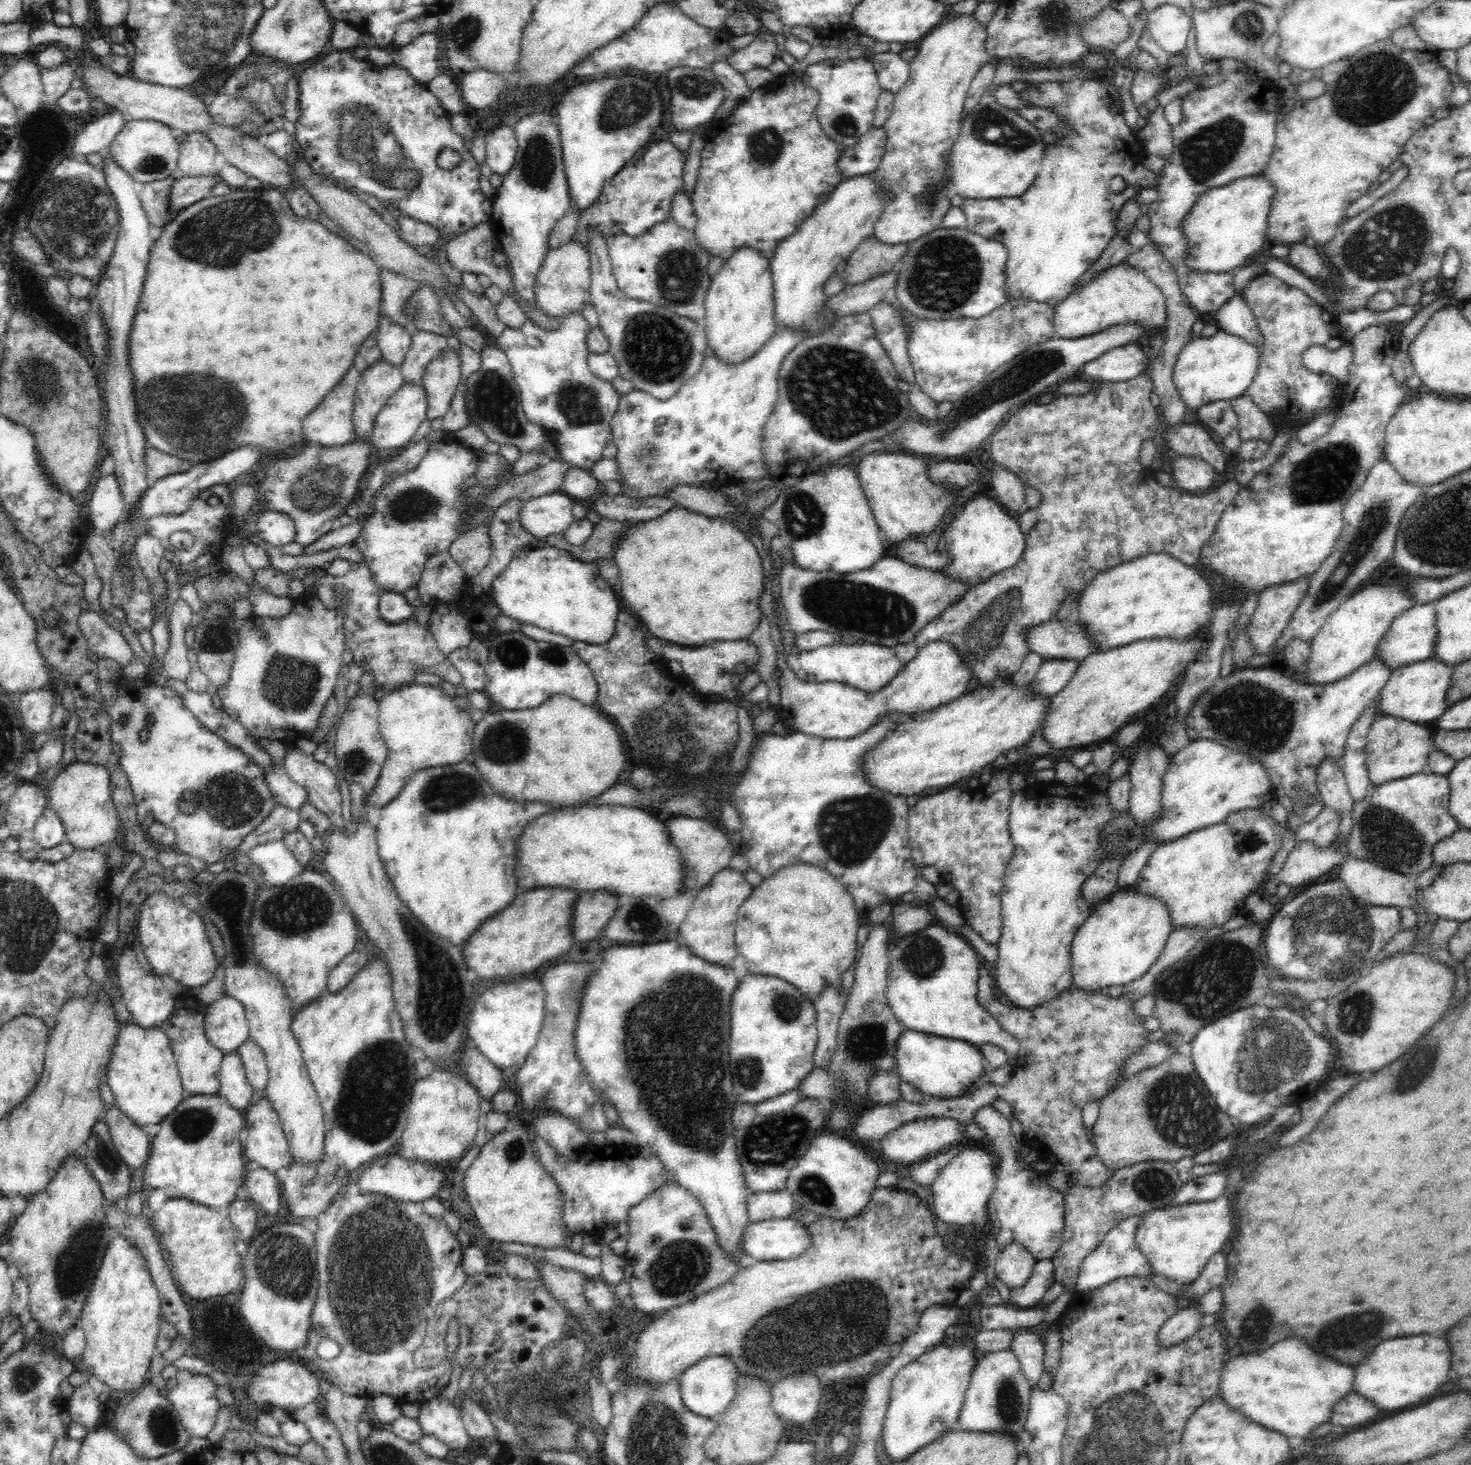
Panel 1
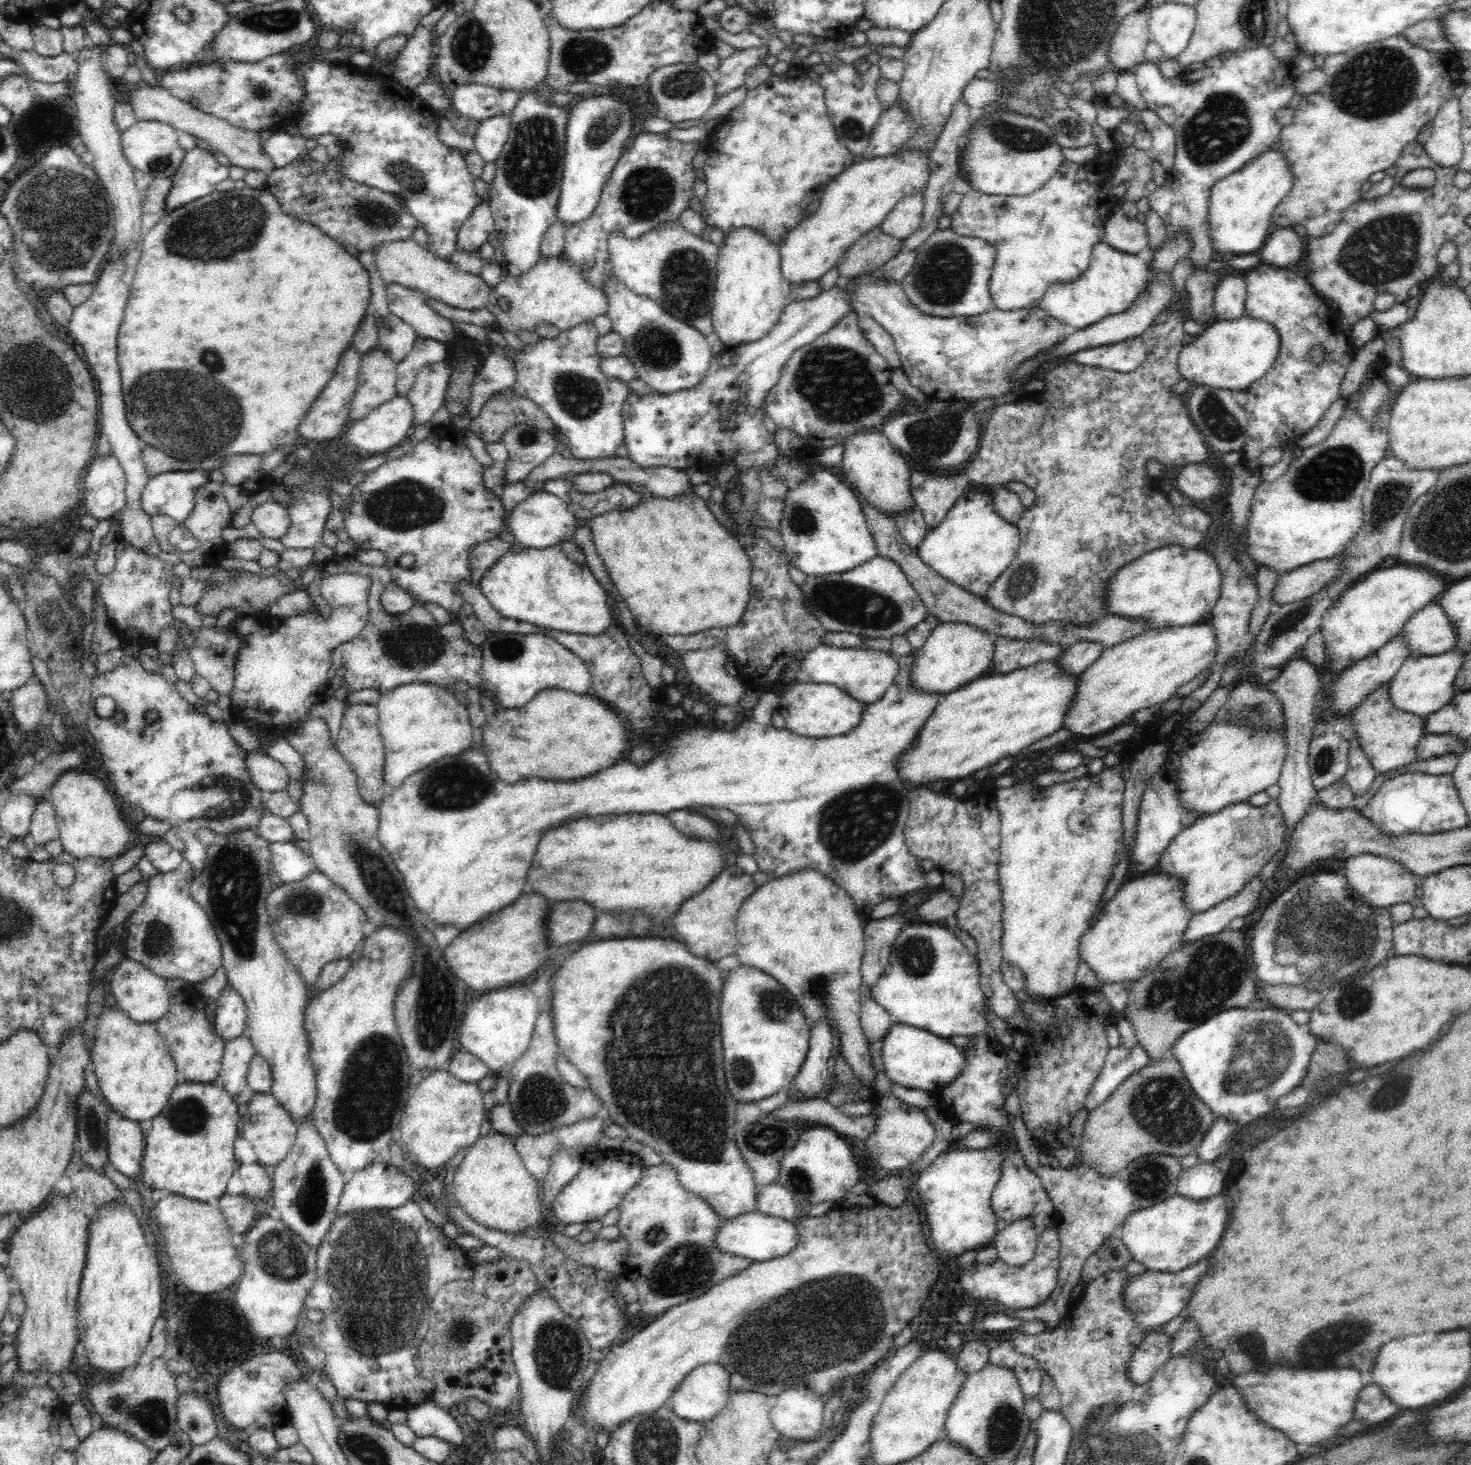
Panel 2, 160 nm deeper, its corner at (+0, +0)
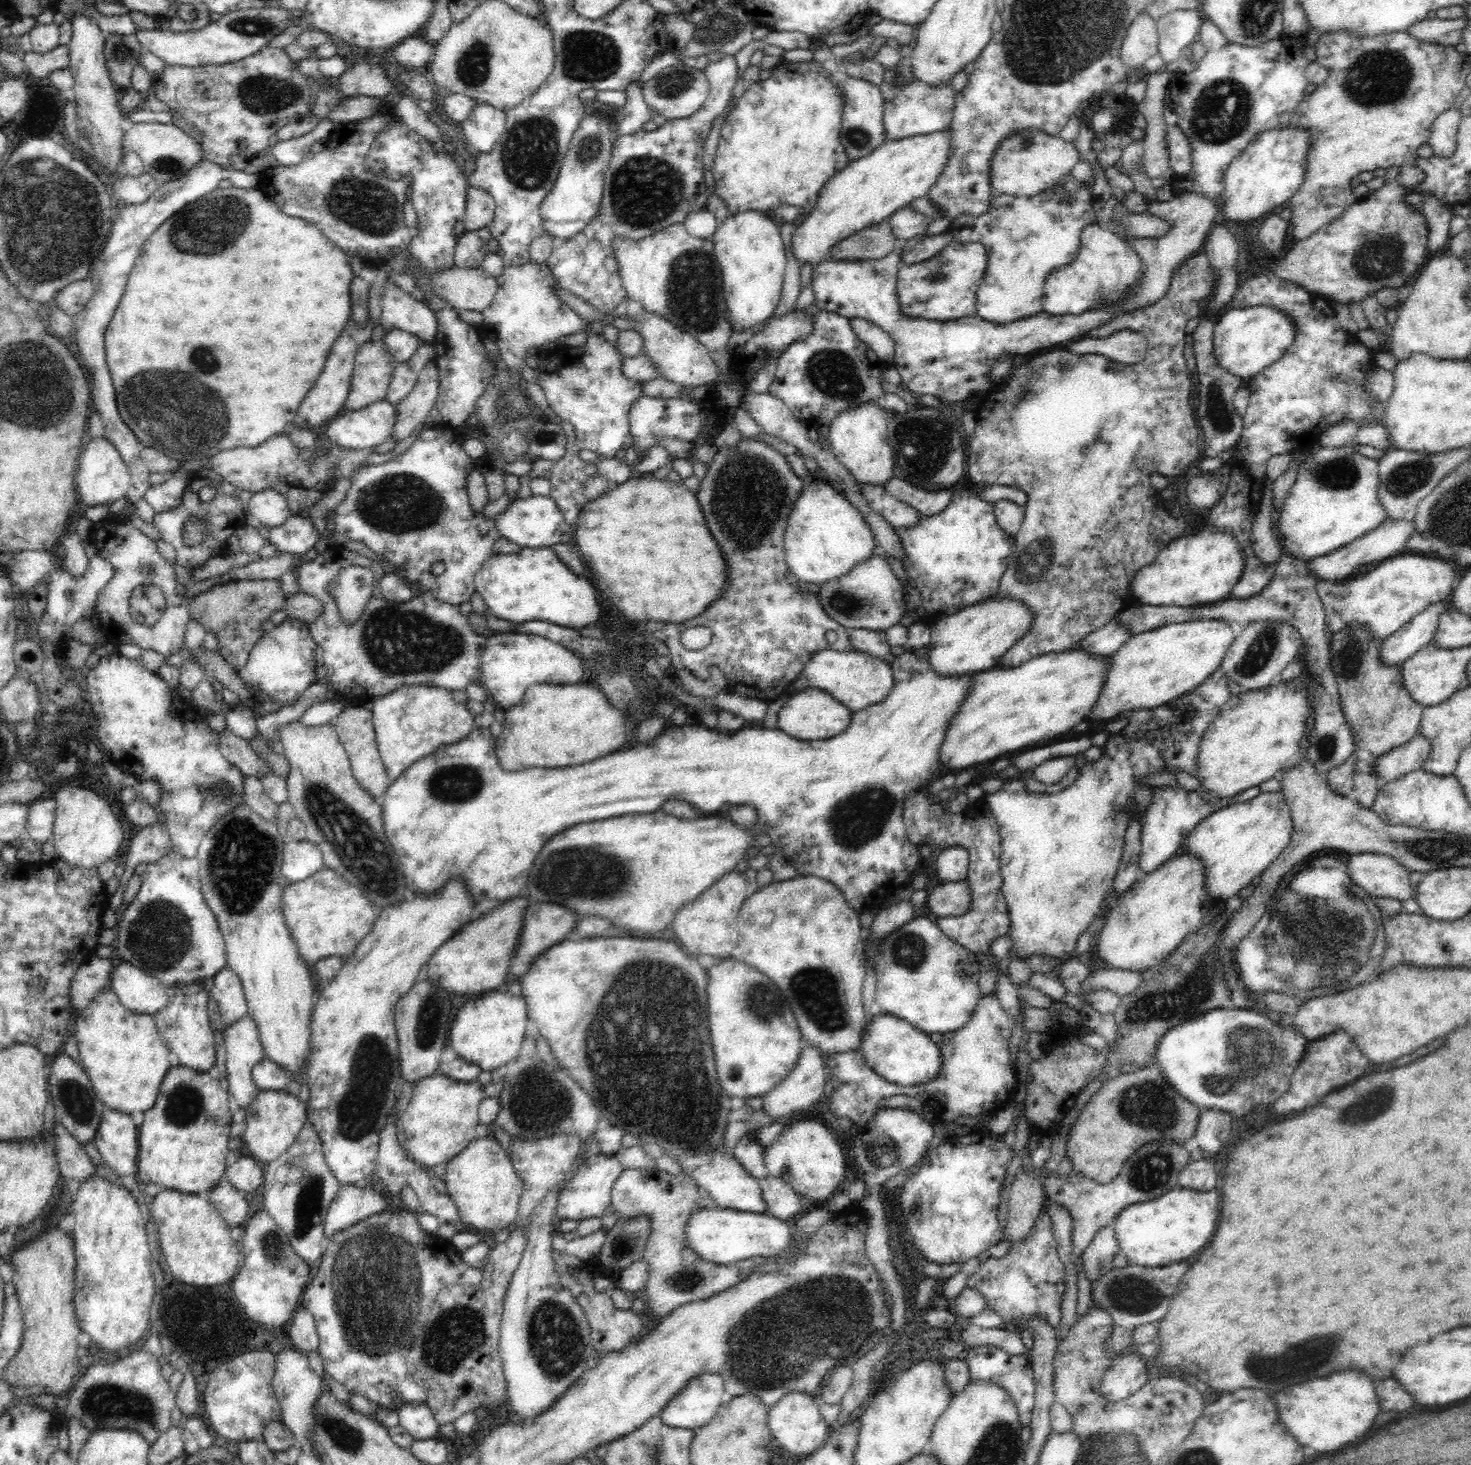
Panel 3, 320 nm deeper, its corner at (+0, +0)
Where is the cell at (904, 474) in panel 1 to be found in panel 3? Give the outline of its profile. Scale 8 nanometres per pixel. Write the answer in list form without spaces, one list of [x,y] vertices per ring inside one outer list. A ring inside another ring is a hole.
[[[862,402],[856,408],[848,408],[838,412],[829,426],[824,430],[823,438],[830,443],[830,449],[835,454],[835,457],[854,475],[857,482],[864,484],[882,484],[888,478],[894,477],[894,453],[888,445],[887,439],[887,424],[886,409],[882,408],[875,402]]]

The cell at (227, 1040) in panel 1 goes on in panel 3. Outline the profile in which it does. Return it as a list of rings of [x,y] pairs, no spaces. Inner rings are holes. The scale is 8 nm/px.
[[[227,964],[212,979],[214,984],[209,996],[218,1003],[222,1019],[228,1027],[248,1012],[244,986],[240,976]]]

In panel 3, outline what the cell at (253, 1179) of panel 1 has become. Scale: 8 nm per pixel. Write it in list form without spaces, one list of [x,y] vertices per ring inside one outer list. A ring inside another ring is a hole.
[[[244,1155],[230,1166],[226,1166],[224,1174],[229,1178],[230,1184],[243,1192],[254,1192],[263,1180],[262,1164],[251,1155]]]

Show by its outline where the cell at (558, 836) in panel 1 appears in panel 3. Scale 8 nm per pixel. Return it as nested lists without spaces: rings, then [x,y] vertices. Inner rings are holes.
[[[661,808],[654,812],[644,814],[628,813],[622,816],[605,818],[580,824],[575,824],[570,828],[564,829],[562,832],[555,834],[541,848],[537,854],[536,860],[530,871],[528,878],[528,892],[532,898],[540,900],[540,902],[554,903],[572,909],[572,912],[579,916],[597,916],[610,921],[610,924],[618,928],[626,928],[626,930],[638,930],[638,932],[660,932],[664,930],[672,918],[676,916],[676,912],[680,910],[680,906],[684,906],[686,902],[692,902],[696,896],[702,894],[706,888],[710,888],[717,880],[720,880],[727,872],[732,872],[740,868],[744,864],[744,857],[748,856],[748,852],[754,848],[754,842],[759,835],[766,835],[767,828],[761,826],[759,822],[752,826],[742,826],[734,822],[725,812],[722,814],[714,814],[710,816],[696,816],[692,820],[684,818],[676,818],[670,814],[664,814]]]

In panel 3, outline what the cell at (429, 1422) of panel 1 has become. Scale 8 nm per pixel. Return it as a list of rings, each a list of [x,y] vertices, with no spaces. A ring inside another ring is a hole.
[[[404,1402],[397,1408],[399,1425],[406,1429],[414,1440],[437,1438],[439,1428],[434,1420],[432,1409],[426,1402]]]

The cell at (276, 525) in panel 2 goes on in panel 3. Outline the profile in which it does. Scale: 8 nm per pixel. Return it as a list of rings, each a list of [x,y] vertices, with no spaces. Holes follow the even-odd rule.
[[[273,488],[252,492],[246,505],[248,513],[269,529],[280,526],[293,515],[286,497]]]

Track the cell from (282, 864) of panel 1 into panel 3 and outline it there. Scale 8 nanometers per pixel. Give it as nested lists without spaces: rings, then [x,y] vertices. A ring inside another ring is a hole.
[[[287,840],[284,845],[281,874],[285,883],[295,883],[324,867],[324,857],[317,844],[309,840]]]

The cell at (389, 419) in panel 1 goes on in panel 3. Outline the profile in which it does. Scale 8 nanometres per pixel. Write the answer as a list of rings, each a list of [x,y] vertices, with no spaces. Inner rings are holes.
[[[384,399],[360,410],[344,409],[326,428],[332,444],[344,448],[368,448],[382,444],[390,436],[396,422],[396,407]]]

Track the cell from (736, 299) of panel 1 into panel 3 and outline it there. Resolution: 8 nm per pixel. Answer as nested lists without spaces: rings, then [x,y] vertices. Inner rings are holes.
[[[740,210],[728,214],[713,232],[716,260],[720,263],[728,318],[734,331],[750,328],[772,317],[781,298],[787,257],[778,224],[759,210]]]

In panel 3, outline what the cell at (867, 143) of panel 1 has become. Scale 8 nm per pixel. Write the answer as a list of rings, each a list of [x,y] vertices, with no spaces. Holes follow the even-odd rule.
[[[908,59],[900,60],[896,67],[885,68],[882,82],[878,84],[881,96],[884,98],[883,121],[885,134],[890,140],[916,136],[916,134],[930,134],[949,129],[952,122],[952,112],[955,108],[954,89],[951,84],[930,86],[923,80],[914,77],[912,65]]]

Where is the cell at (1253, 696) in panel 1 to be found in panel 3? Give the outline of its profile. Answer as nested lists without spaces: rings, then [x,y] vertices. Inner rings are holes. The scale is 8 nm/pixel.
[[[1438,600],[1412,616],[1402,628],[1381,642],[1380,659],[1386,666],[1403,664],[1435,637],[1440,615],[1450,609],[1450,602]]]

